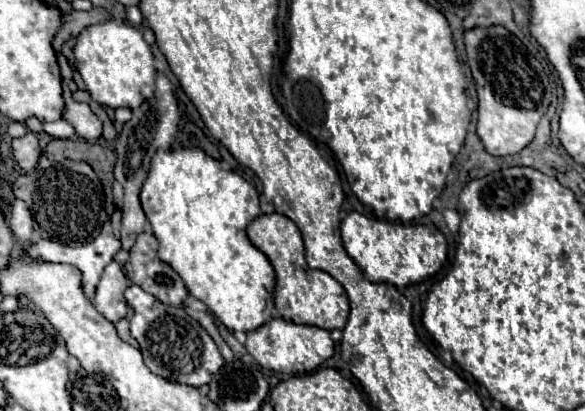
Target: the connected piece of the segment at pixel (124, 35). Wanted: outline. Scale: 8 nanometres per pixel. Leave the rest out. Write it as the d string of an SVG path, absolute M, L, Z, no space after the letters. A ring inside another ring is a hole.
M107 20L89 26L81 32L75 44L77 70L83 76L87 90L95 102L107 108L139 108L155 92L155 66L153 52L143 40L141 32L121 20Z

